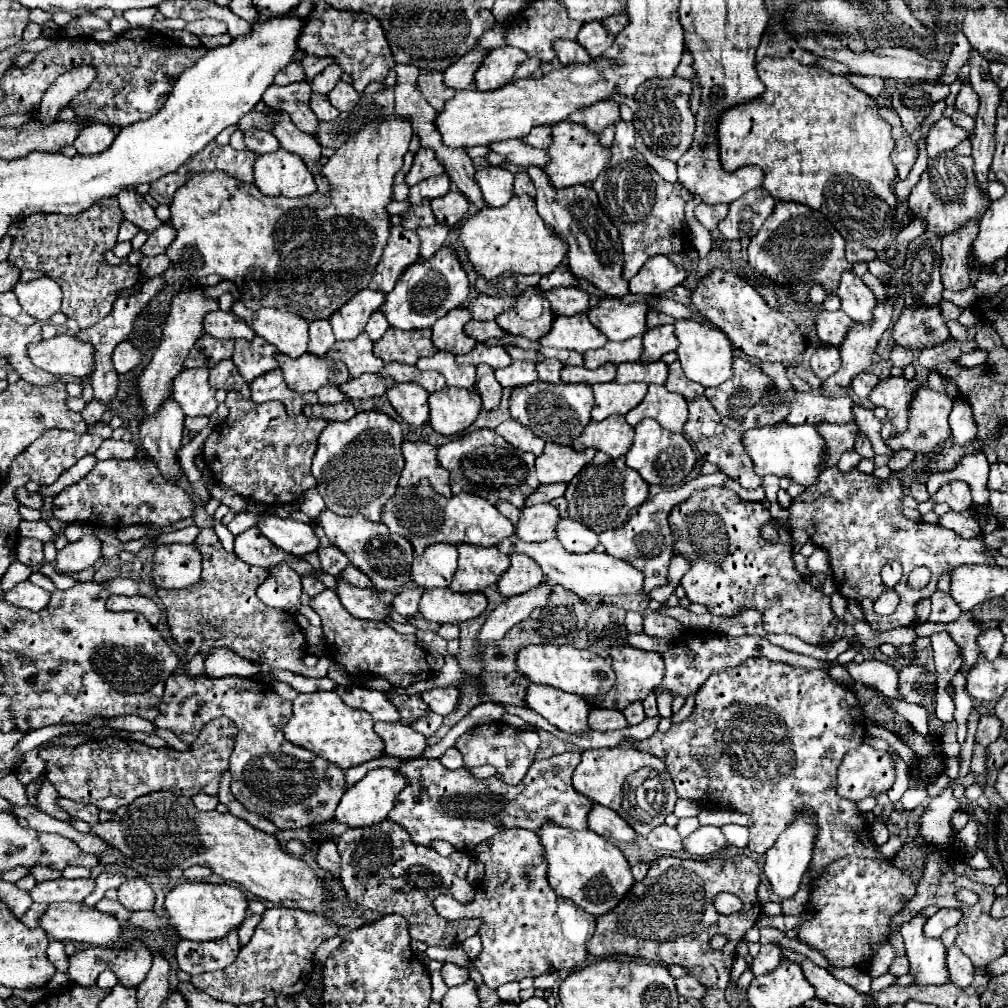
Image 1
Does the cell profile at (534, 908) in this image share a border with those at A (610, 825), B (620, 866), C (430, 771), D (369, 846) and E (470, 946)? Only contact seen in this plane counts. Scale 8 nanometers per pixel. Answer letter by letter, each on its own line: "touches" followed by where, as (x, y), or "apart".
A: apart
B: touches (546, 868)
C: touches (485, 841)
D: touches (476, 918)
E: touches (481, 948)

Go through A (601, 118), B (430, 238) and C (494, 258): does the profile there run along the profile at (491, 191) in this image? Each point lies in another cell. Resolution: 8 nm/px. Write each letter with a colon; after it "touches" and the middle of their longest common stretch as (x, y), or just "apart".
A: apart
B: apart
C: touches (501, 206)

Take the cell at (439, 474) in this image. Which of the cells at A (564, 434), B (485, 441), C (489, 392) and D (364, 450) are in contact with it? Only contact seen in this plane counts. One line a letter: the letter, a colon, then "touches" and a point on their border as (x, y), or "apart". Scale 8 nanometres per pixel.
A: apart
B: touches (445, 469)
C: apart
D: touches (404, 463)

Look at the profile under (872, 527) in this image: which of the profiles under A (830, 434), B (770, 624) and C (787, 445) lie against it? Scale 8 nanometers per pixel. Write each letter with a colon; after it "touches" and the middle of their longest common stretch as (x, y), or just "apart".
A: touches (831, 465)
B: touches (760, 532)
C: touches (817, 482)

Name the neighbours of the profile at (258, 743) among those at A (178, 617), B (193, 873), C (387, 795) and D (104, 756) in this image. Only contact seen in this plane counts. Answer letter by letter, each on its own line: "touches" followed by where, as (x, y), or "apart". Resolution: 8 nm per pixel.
A: touches (193, 675)
B: apart
C: touches (338, 803)
D: touches (235, 734)

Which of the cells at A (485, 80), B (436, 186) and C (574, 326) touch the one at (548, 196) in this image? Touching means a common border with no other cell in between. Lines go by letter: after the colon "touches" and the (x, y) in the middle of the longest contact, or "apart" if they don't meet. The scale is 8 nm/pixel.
A: apart
B: apart
C: apart

